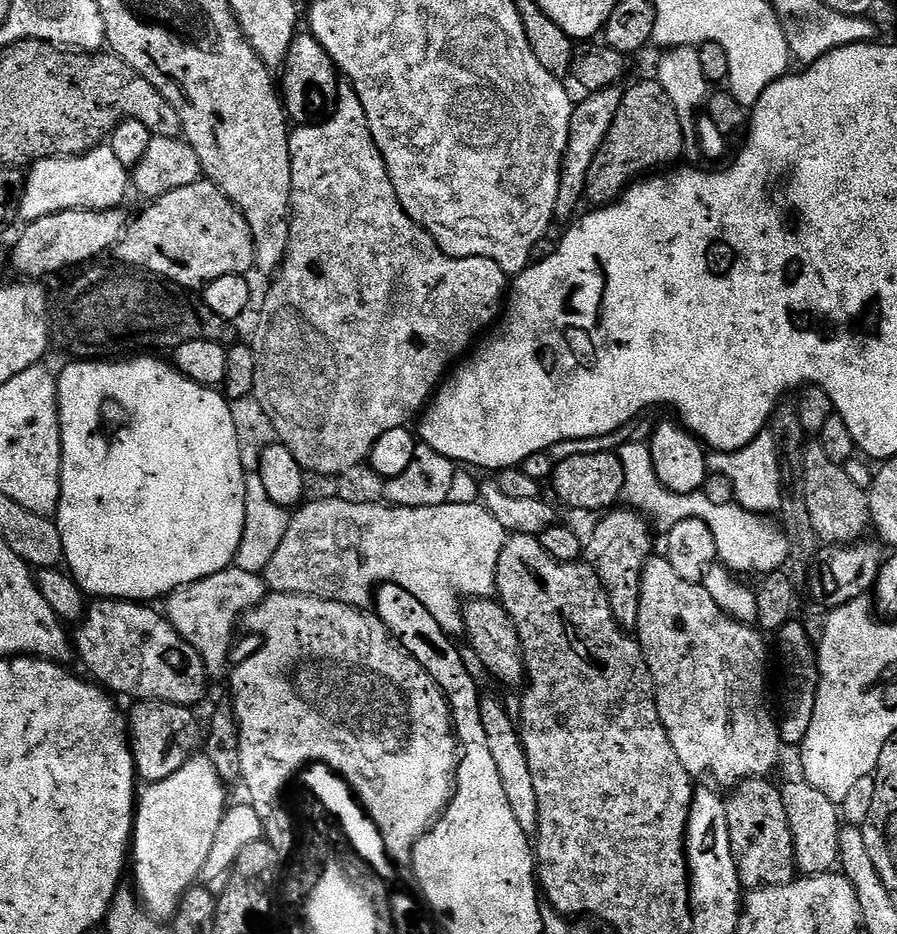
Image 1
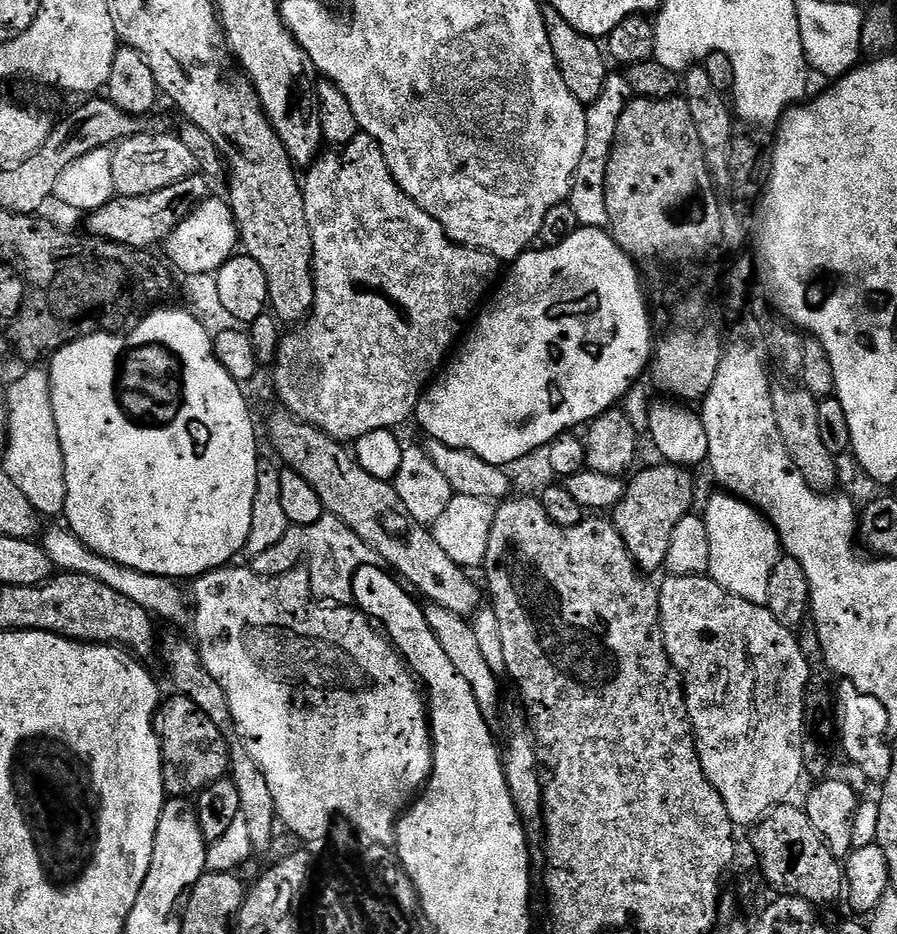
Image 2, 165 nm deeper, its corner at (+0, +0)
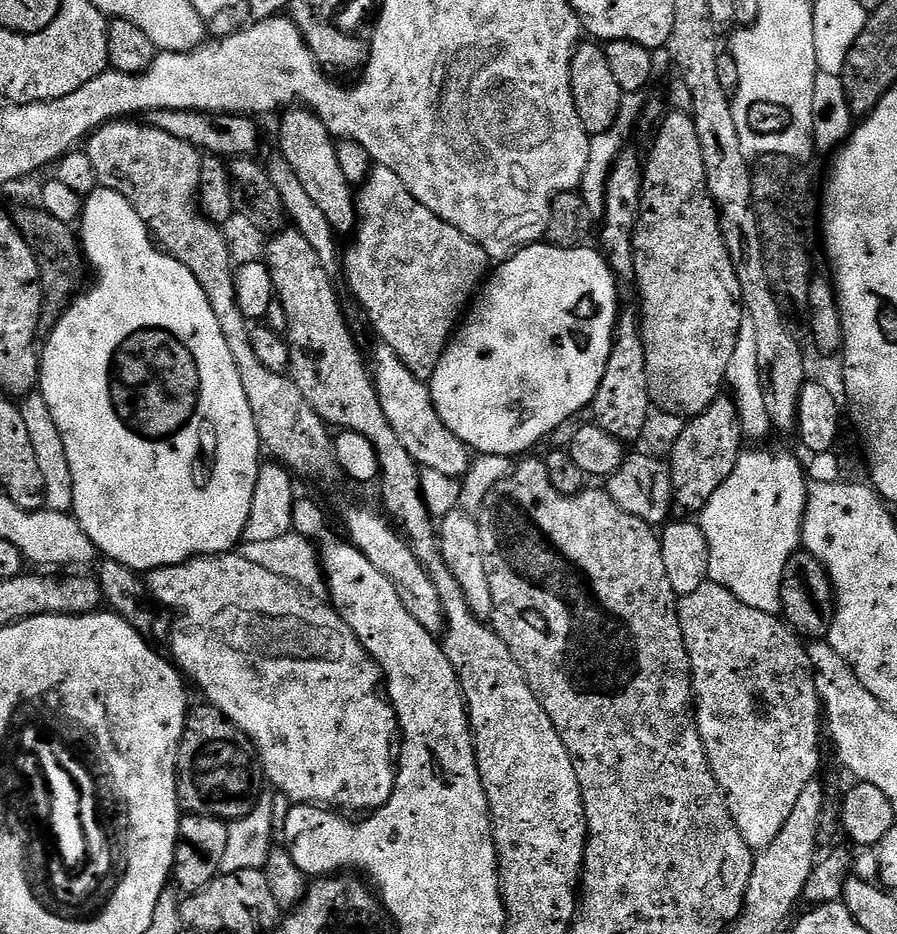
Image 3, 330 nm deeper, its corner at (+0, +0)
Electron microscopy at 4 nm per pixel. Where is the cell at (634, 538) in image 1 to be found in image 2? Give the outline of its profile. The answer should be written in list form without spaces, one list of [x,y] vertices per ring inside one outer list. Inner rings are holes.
[[[656,462],[653,468],[638,472],[627,481],[624,497],[611,509],[610,519],[622,542],[626,542],[626,550],[630,550],[636,567],[645,574],[652,574],[655,568],[664,568],[674,526],[678,526],[678,522],[682,522],[682,518],[693,511],[696,484],[692,481],[693,473],[679,464]]]

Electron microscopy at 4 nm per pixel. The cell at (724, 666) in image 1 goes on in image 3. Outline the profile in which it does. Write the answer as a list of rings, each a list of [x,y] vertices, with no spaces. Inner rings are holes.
[[[711,582],[698,586],[698,590],[694,590],[694,594],[683,597],[679,601],[678,611],[684,645],[688,651],[688,662],[692,670],[694,715],[704,749],[708,755],[708,765],[725,794],[732,820],[738,826],[742,838],[753,850],[765,848],[770,846],[770,842],[774,842],[774,838],[778,838],[778,830],[782,830],[786,818],[790,818],[790,810],[794,810],[794,802],[798,802],[798,794],[802,794],[802,790],[806,790],[806,786],[817,775],[816,771],[820,768],[822,705],[816,689],[816,671],[812,669],[808,649],[802,643],[801,637],[797,636],[780,616],[771,616],[762,610],[754,610],[750,606],[746,606],[746,602],[742,602],[737,596],[730,594],[730,590]]]

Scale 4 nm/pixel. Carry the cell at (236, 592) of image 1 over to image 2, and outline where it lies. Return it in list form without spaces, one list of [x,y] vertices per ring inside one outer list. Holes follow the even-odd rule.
[[[67,527],[52,528],[47,532],[48,529],[43,533],[42,543],[46,554],[60,572],[77,572],[90,578],[98,578],[98,582],[110,586],[110,590],[130,598],[130,602],[138,602],[138,606],[142,606],[142,610],[146,610],[148,615],[157,621],[165,620],[168,624],[180,624],[184,619],[184,623],[189,619],[190,604],[186,599],[185,589],[183,592],[176,585],[179,583],[175,579],[158,574],[142,574],[142,570],[127,568],[118,562],[102,558],[97,552],[87,548]]]

